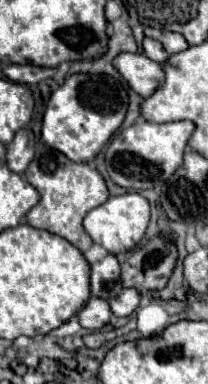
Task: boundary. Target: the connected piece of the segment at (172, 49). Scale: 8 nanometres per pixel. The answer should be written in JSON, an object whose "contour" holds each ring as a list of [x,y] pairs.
{"contour":[[[144,28],[144,32],[146,32],[148,38],[158,40],[166,48],[168,54],[176,54],[176,52],[182,52],[182,50],[188,48],[188,42],[180,34],[176,34],[176,32],[158,30],[158,28]]]}

